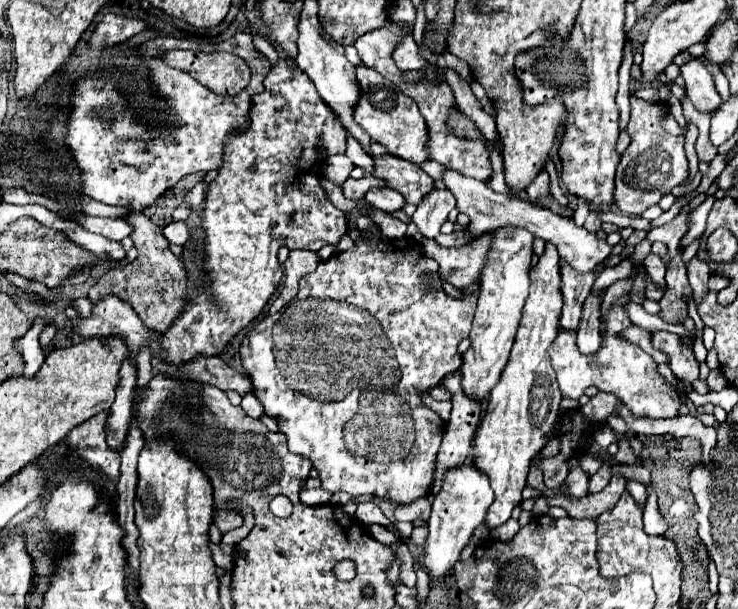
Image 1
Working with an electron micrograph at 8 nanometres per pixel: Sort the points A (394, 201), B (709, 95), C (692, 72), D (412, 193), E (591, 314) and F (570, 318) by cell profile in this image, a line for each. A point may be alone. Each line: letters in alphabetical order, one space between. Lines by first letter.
A
B C
D
E
F

